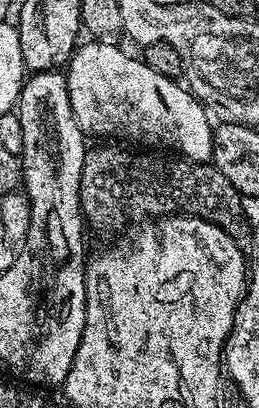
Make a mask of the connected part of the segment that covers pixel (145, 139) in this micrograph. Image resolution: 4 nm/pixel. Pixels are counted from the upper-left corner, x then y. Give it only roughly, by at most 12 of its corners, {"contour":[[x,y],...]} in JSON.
{"contour":[[112,42],[66,65],[85,137],[212,159],[214,124],[183,83]]}

